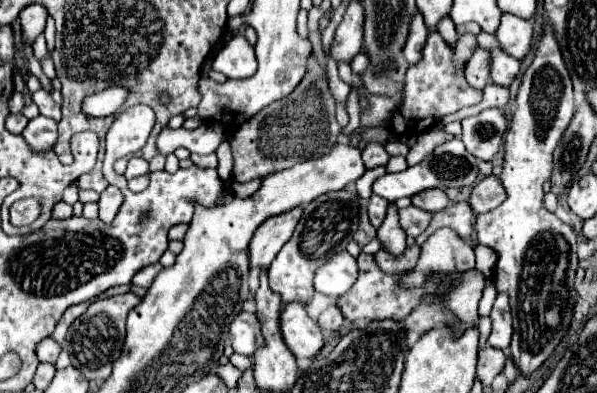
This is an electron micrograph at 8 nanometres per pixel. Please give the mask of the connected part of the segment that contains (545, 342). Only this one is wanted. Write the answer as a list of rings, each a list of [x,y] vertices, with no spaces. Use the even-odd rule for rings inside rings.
[[[546,19],[542,25],[542,33],[536,41],[536,53],[532,59],[532,65],[524,71],[518,95],[516,95],[516,111],[512,113],[510,127],[506,131],[504,143],[504,171],[502,171],[502,185],[506,189],[506,199],[496,209],[482,213],[476,217],[476,235],[478,241],[486,247],[492,247],[498,253],[498,263],[494,269],[494,285],[496,291],[504,291],[510,295],[510,307],[512,307],[512,319],[514,319],[514,335],[510,343],[510,357],[516,363],[518,371],[528,377],[536,369],[542,367],[542,363],[554,353],[556,345],[562,341],[562,337],[568,333],[574,305],[578,299],[578,293],[574,289],[574,277],[578,267],[576,257],[576,239],[578,235],[574,229],[566,223],[562,223],[556,215],[552,215],[544,207],[544,181],[550,179],[552,173],[552,153],[558,145],[562,133],[570,125],[574,117],[574,95],[572,95],[572,81],[566,71],[560,45],[556,41],[554,29],[550,21]],[[536,257],[538,263],[546,269],[536,269]]]

